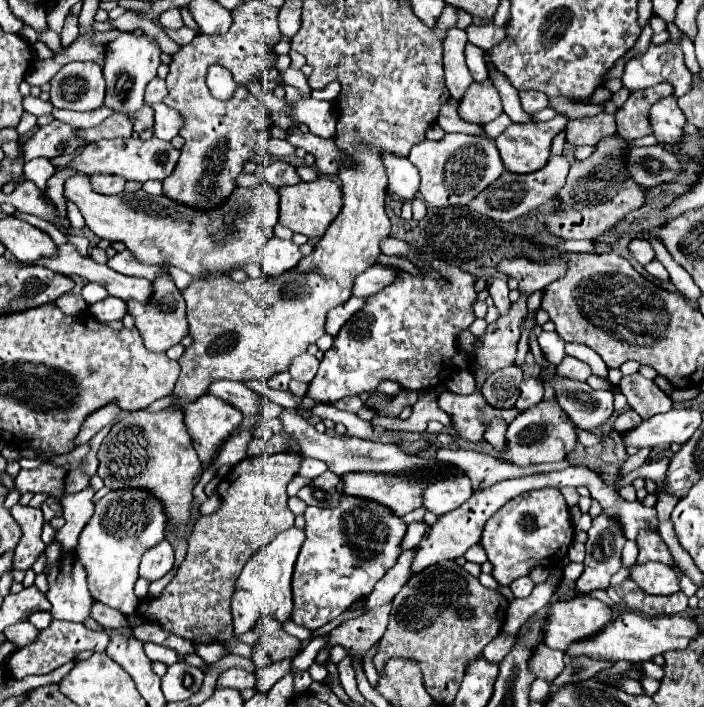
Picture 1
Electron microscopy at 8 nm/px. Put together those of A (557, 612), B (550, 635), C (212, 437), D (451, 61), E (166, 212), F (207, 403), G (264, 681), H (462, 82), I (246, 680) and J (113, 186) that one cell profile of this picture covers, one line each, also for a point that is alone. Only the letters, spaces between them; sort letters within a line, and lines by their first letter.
A B
C F
D H
E
G
I
J

